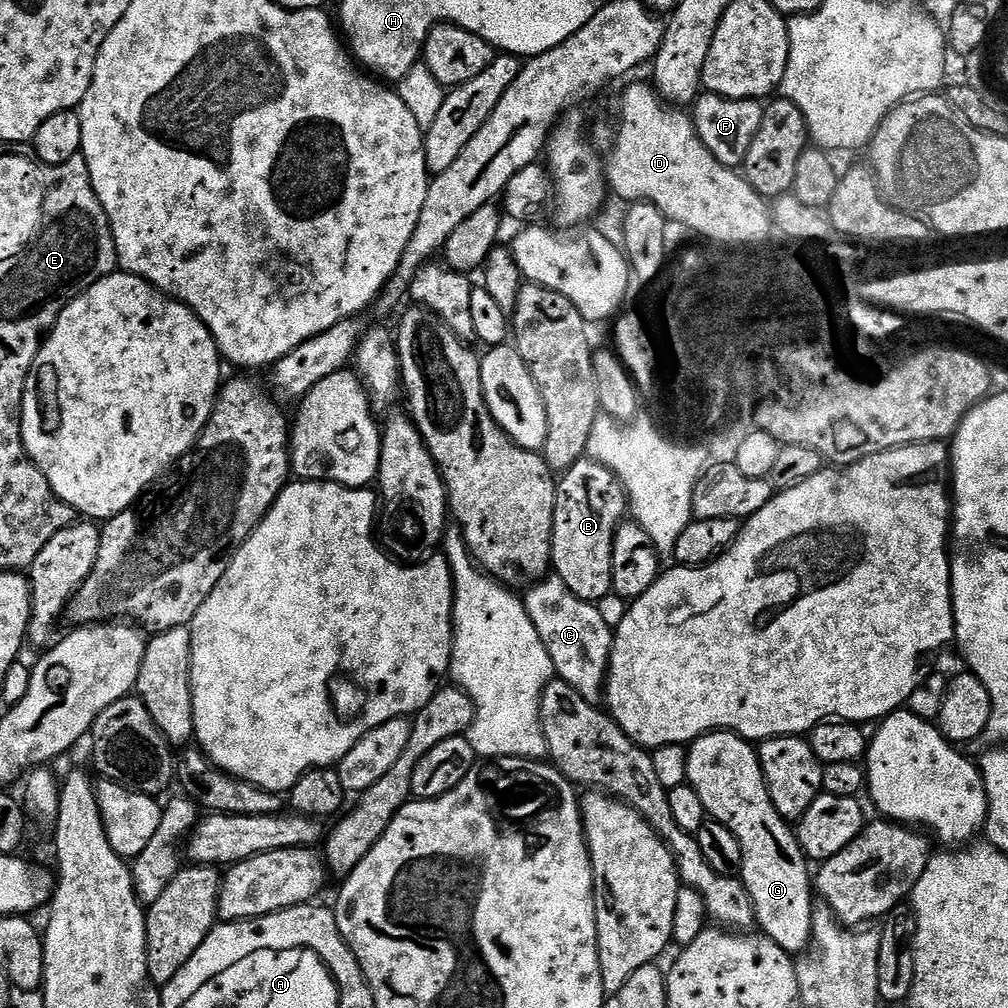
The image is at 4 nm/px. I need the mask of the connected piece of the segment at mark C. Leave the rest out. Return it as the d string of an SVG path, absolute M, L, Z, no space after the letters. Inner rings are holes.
M552 574L533 585L523 597L542 642L552 659L553 673L564 680L588 704L599 705L606 696L608 659L612 656L613 625L599 612L595 603L578 598L560 576Z

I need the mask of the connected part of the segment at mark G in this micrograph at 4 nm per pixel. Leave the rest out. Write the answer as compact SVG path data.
M710 732L692 741L687 754L687 783L697 792L707 815L715 823L726 826L726 830L734 834L742 850L738 879L750 894L759 931L773 940L783 952L803 953L812 940L814 876L811 871L808 873L810 861L800 849L800 841L796 839L795 831L790 827L789 821L778 814L770 798L770 790L760 765L757 749L744 737L737 736L734 732Z

